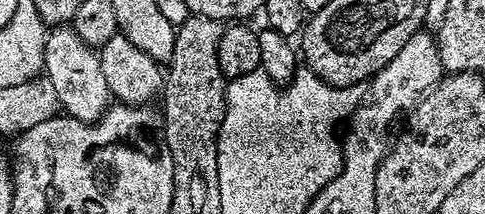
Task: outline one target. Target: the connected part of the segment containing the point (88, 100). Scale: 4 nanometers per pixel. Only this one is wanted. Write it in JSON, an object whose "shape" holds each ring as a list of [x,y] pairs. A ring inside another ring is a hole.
{"shape":[[[57,25],[45,37],[44,78],[55,85],[60,110],[84,123],[96,123],[111,103],[107,80],[103,78],[101,56],[73,32],[72,26]]]}

